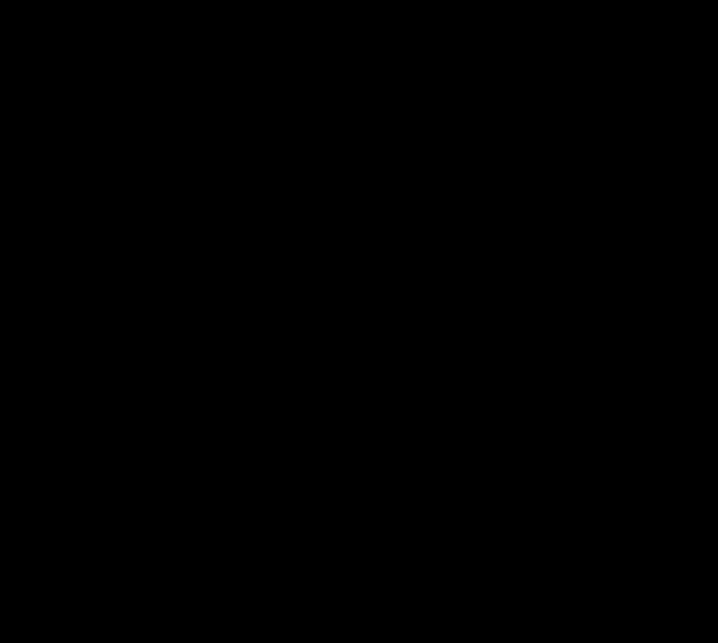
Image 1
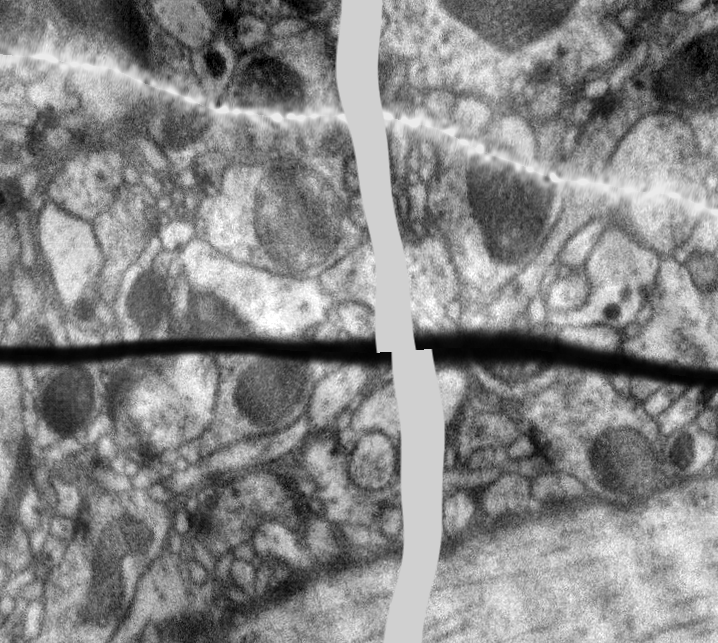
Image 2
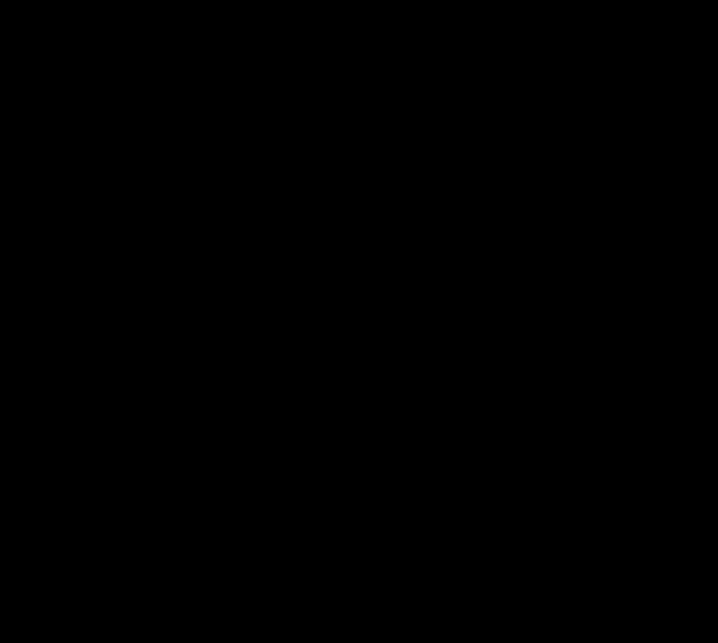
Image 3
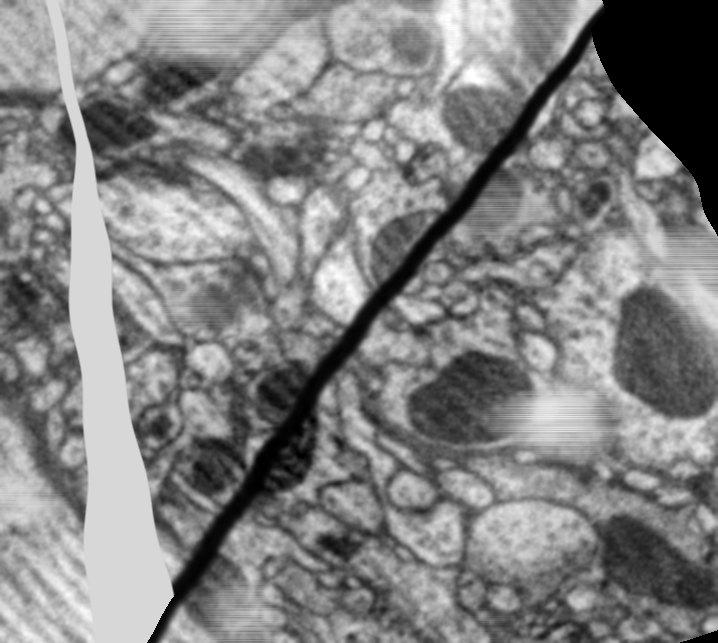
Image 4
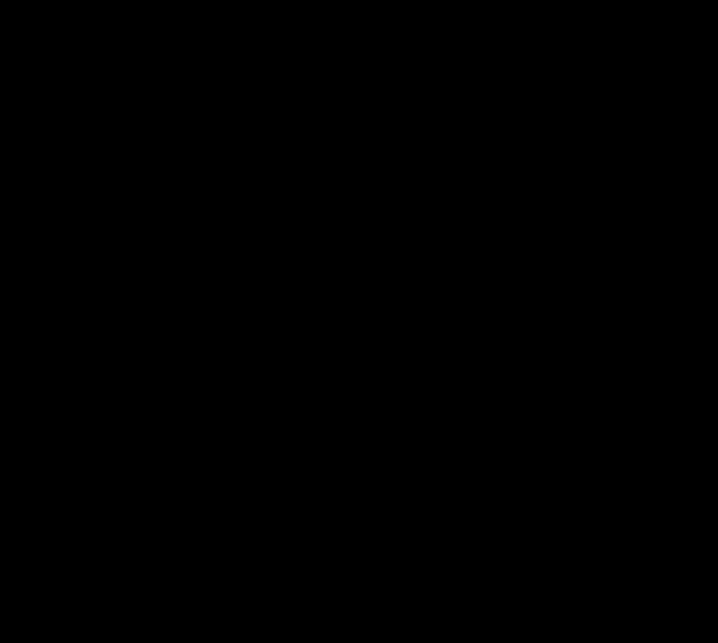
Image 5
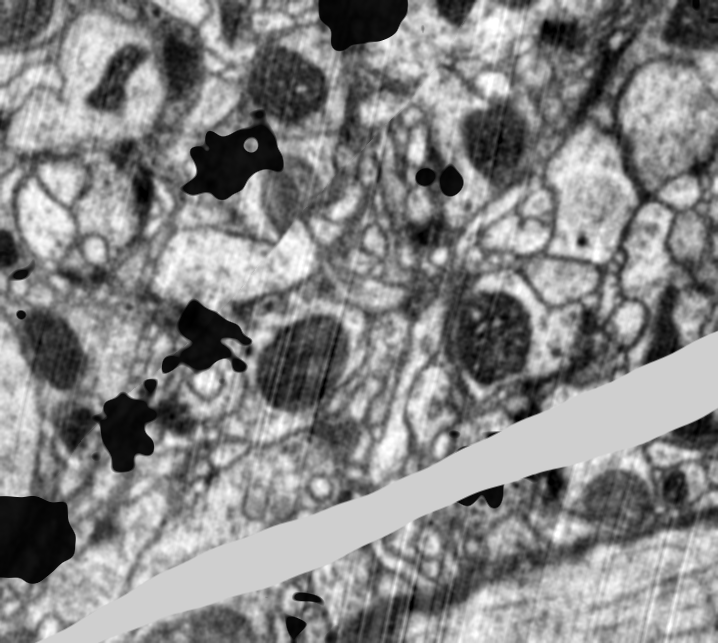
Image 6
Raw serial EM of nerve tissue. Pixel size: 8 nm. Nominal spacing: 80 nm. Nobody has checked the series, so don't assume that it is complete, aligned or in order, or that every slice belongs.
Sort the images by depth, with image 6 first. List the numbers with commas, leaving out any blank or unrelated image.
6, 2, 4

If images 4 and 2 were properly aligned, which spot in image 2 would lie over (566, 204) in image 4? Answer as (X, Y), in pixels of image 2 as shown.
(303, 23)

